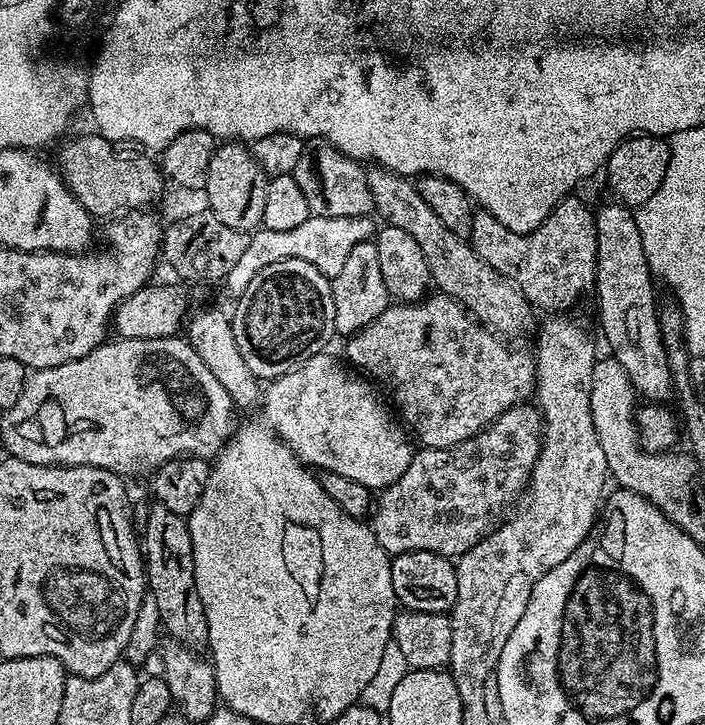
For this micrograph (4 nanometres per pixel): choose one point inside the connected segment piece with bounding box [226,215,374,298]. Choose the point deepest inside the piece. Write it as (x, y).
(325, 242)

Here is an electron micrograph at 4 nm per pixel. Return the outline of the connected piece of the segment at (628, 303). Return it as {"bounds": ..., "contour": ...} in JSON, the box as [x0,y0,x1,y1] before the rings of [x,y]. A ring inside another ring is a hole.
{"bounds":[594,203,674,402],"contour":[[[611,203],[598,208],[594,214],[598,238],[594,297],[600,311],[600,328],[604,331],[605,342],[612,347],[611,359],[617,360],[626,370],[637,397],[648,402],[668,402],[673,399],[674,389],[662,342],[657,285],[648,271],[635,213],[625,204]]]}

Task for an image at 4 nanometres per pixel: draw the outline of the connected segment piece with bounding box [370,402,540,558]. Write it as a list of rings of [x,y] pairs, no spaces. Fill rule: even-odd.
[[[528,402],[518,403],[506,410],[484,431],[466,438],[466,442],[445,448],[421,447],[413,451],[406,474],[379,493],[370,513],[372,533],[388,551],[389,557],[407,552],[433,552],[439,556],[459,558],[488,535],[494,522],[499,521],[523,496],[539,456],[538,412]]]

